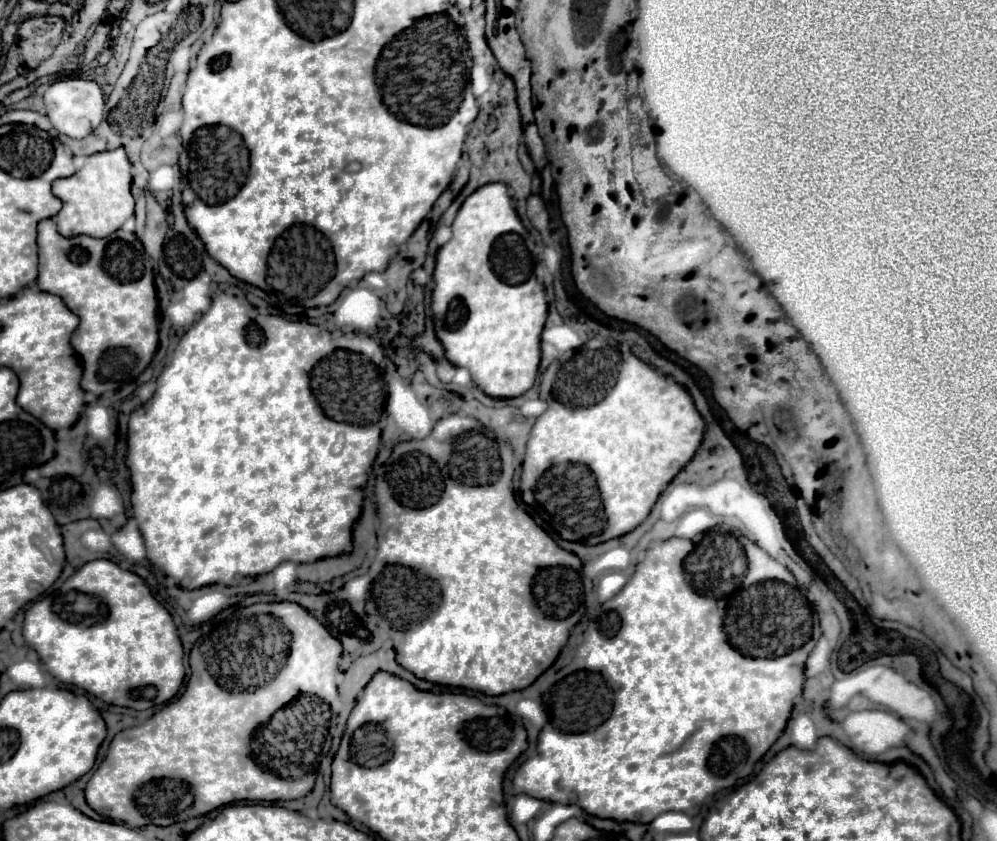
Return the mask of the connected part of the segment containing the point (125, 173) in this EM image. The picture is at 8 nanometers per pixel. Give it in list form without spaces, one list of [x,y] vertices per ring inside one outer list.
[[[124,148],[88,156],[80,172],[68,178],[54,180],[52,184],[52,192],[62,200],[62,210],[56,216],[58,232],[66,238],[78,234],[86,234],[94,238],[110,236],[128,218],[134,216],[134,198],[130,194],[130,184],[132,184],[130,160],[126,158]]]

